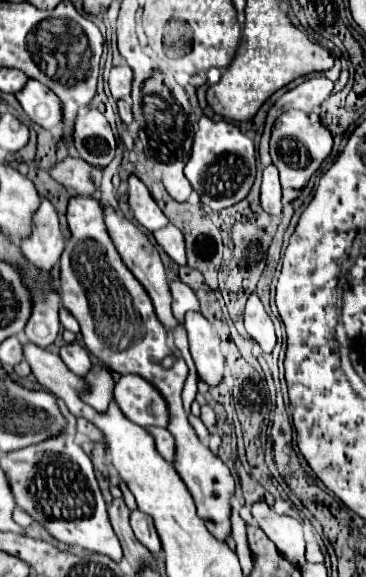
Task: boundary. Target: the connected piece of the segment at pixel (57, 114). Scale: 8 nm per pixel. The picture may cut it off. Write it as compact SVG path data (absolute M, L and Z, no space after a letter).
M30 79L30 83L20 93L16 93L16 97L18 97L22 109L26 111L26 115L34 123L42 125L44 129L52 131L54 135L62 131L62 125L64 125L62 101L46 85Z

